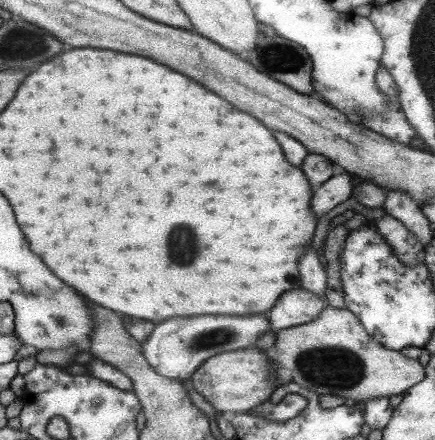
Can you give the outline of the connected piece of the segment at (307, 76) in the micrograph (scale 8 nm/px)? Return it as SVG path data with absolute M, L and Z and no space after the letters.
M259 36L254 50L246 51L244 58L264 74L287 83L300 94L314 94L314 63L303 46L280 36Z

